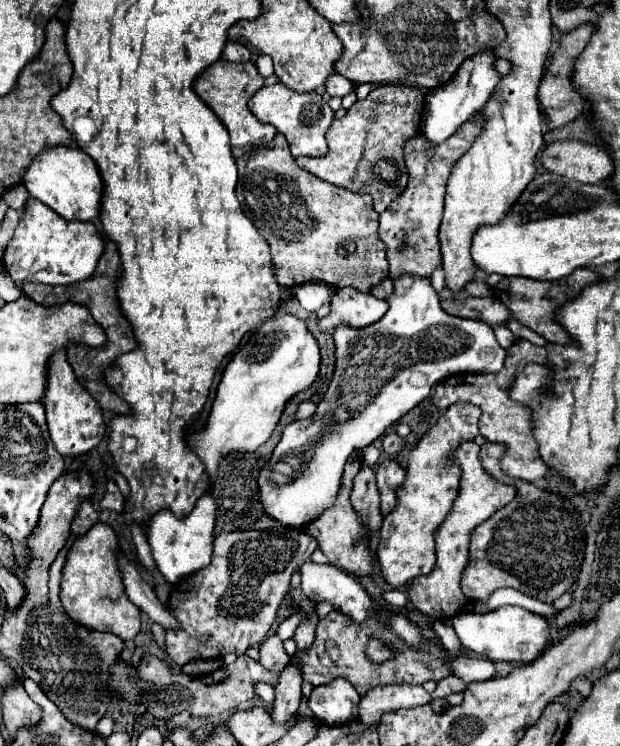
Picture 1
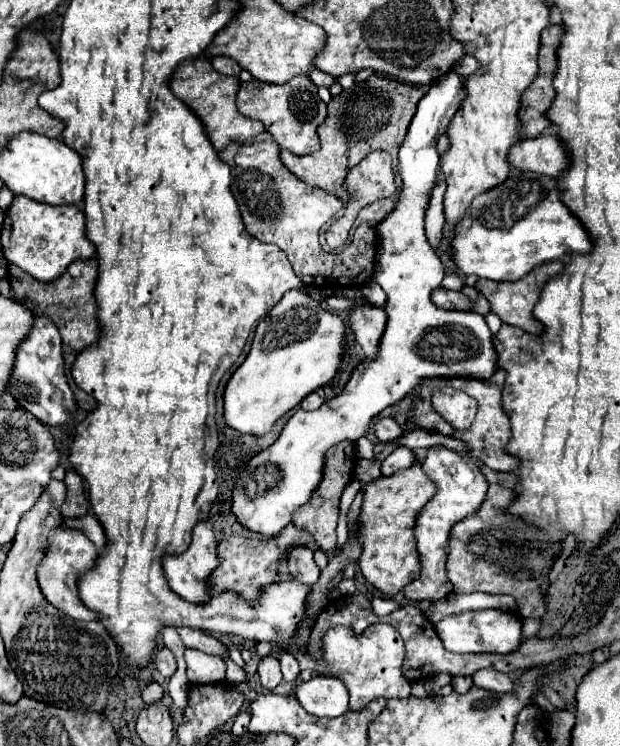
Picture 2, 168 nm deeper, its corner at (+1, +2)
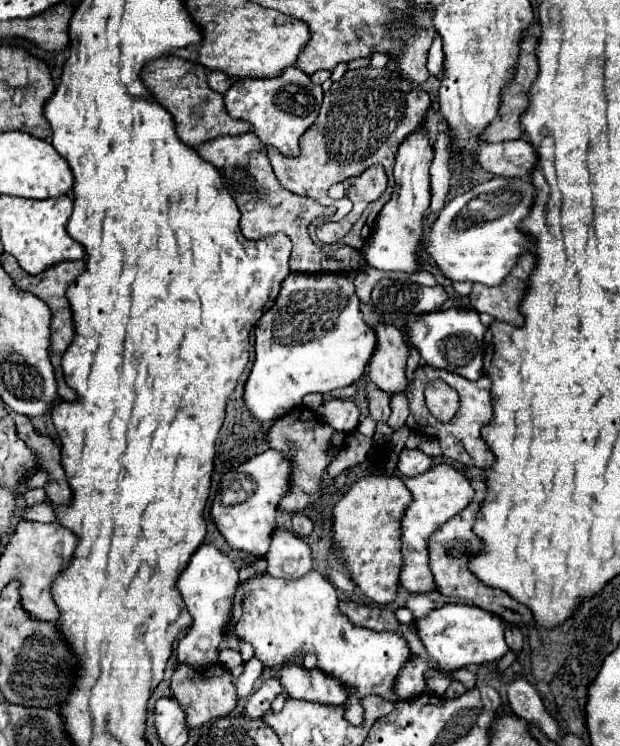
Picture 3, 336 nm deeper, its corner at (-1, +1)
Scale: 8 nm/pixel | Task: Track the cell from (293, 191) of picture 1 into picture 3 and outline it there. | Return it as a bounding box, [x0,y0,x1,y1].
[194,132,360,272]

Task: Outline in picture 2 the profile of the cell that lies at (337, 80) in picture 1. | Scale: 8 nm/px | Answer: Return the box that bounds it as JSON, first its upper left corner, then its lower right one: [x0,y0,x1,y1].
[310,69,334,87]

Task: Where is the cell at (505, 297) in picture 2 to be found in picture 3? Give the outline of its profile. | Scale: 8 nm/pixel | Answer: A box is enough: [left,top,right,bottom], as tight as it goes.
[468,252,536,326]

